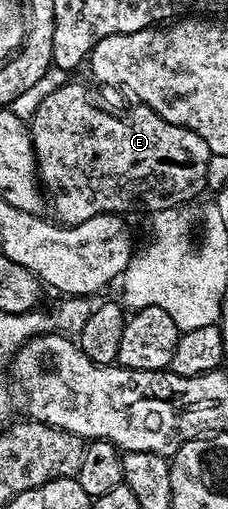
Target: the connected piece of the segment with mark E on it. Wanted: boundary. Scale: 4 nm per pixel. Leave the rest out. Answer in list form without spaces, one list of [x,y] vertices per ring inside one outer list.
[[[67,82],[61,84],[56,90],[52,90],[52,94],[48,94],[48,98],[44,98],[44,102],[40,102],[40,106],[34,111],[33,116],[29,117],[28,127],[30,130],[30,140],[34,144],[34,157],[38,160],[38,175],[41,183],[44,185],[45,191],[49,193],[48,200],[54,203],[54,212],[59,221],[63,225],[69,226],[79,224],[88,218],[98,216],[102,212],[111,214],[127,214],[126,212],[146,212],[153,214],[161,212],[167,207],[168,202],[182,202],[178,200],[190,200],[193,196],[198,196],[202,192],[202,188],[207,187],[206,175],[208,174],[208,162],[211,153],[208,150],[208,142],[204,142],[204,138],[200,138],[200,134],[196,134],[187,128],[181,128],[175,124],[162,120],[160,114],[156,114],[145,106],[134,106],[127,116],[113,116],[110,112],[101,112],[92,101],[86,97],[86,92],[78,84]]]

